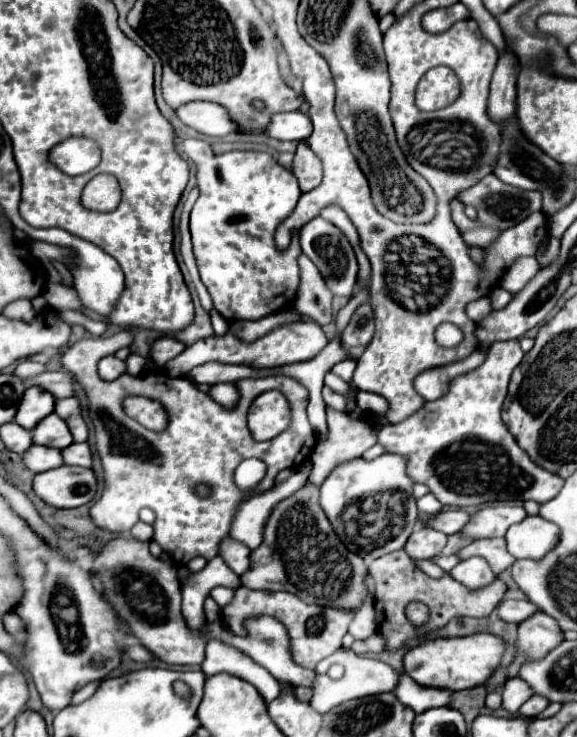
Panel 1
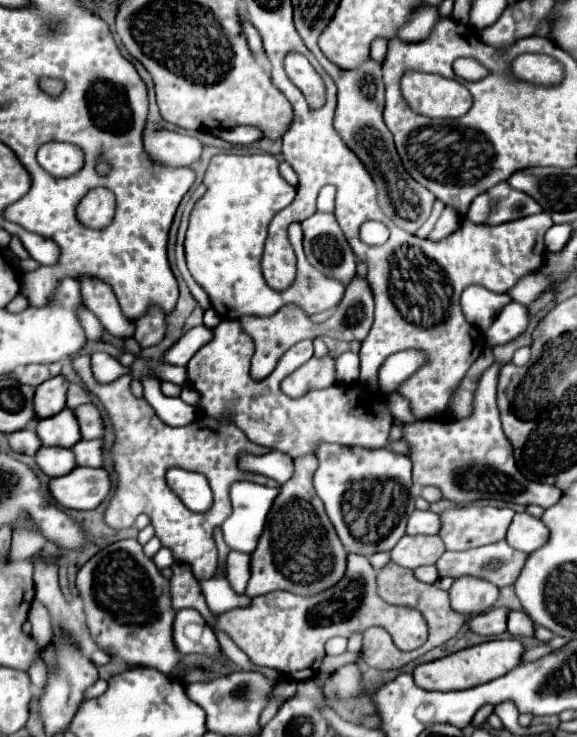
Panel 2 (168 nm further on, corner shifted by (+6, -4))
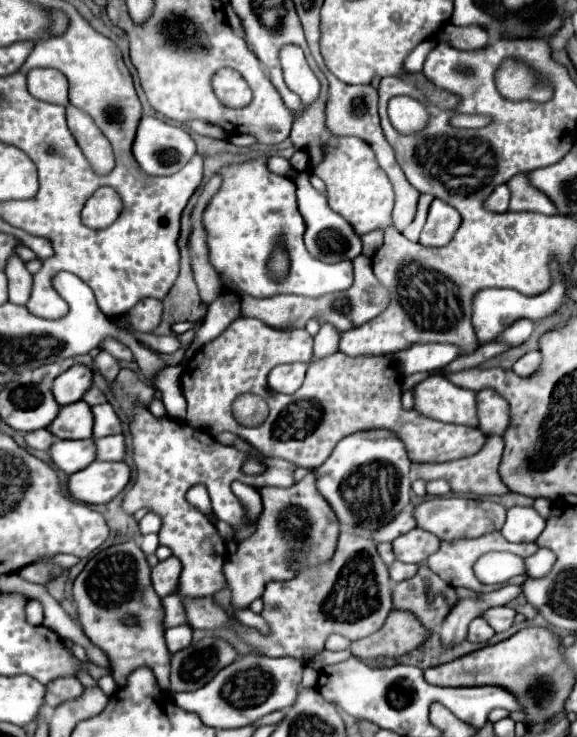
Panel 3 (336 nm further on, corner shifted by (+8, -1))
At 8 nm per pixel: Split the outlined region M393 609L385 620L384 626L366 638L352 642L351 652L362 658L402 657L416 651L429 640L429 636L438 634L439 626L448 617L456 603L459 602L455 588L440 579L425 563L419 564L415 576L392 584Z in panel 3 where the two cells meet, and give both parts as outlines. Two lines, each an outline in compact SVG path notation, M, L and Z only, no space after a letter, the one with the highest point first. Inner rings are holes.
M425 563L419 564L415 576L392 584L393 609L406 611L416 616L426 628L428 635L438 634L439 626L448 617L456 603L459 602L455 588L440 579Z
M392 609L378 632L352 642L351 652L362 658L396 659L421 648L429 636L412 613Z

